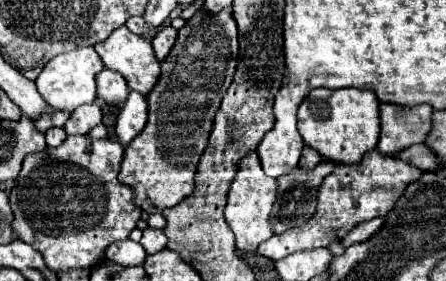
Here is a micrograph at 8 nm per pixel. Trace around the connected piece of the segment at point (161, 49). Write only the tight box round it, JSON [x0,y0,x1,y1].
[151,26,177,62]

